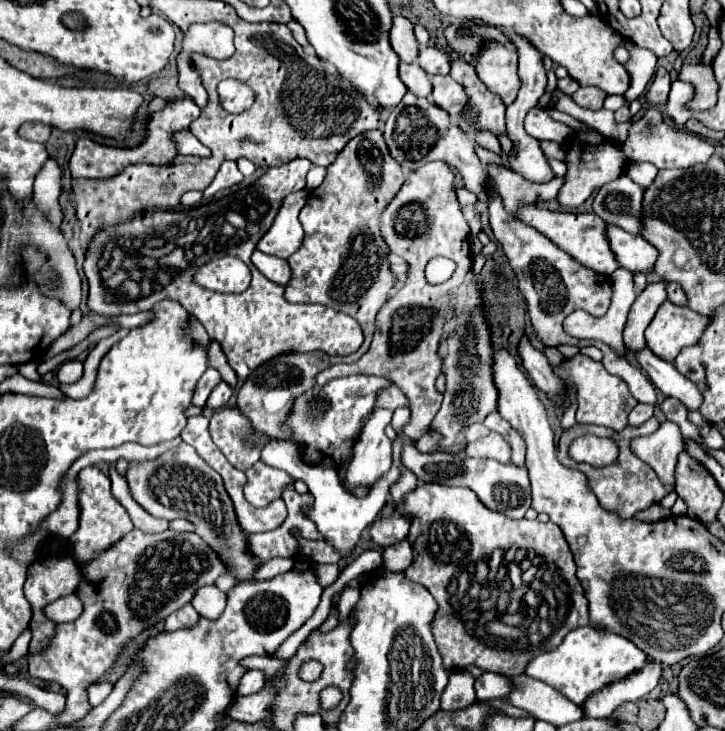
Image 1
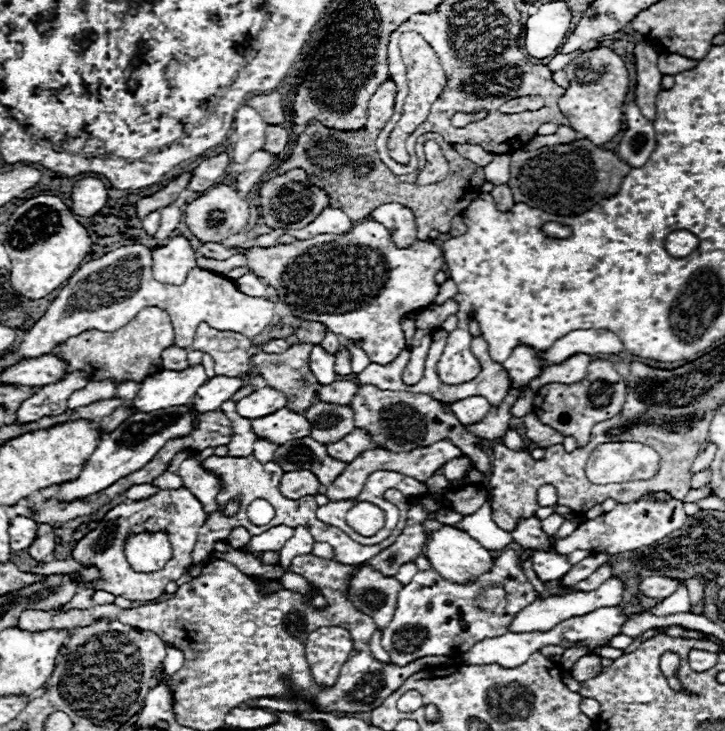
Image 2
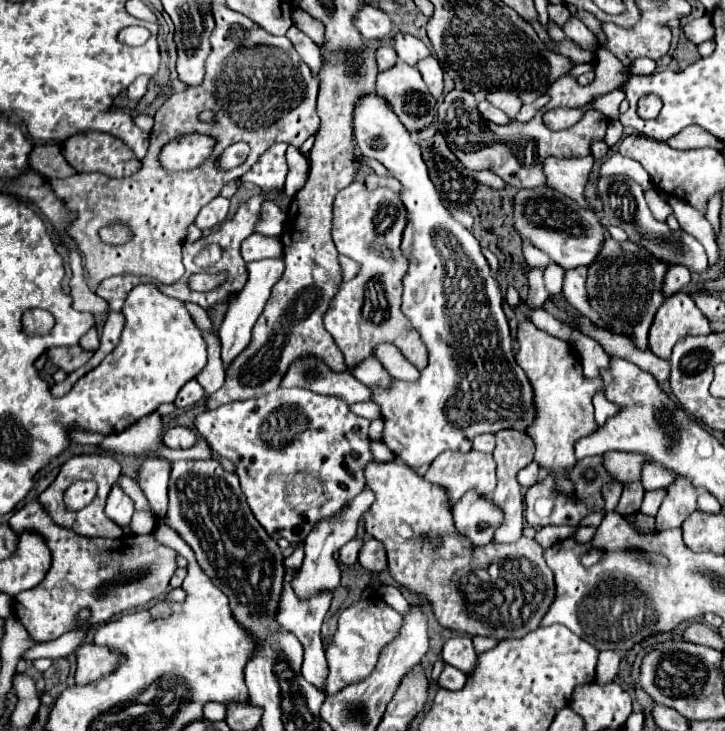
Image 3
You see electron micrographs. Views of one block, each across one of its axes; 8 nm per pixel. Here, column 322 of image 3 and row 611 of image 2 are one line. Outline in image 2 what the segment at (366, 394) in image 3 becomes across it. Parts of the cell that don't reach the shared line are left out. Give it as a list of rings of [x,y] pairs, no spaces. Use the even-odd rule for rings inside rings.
[[[364,566],[350,580],[350,600],[354,606],[374,618],[378,628],[386,628],[396,610],[396,598],[402,584],[394,576],[382,576],[380,572]]]

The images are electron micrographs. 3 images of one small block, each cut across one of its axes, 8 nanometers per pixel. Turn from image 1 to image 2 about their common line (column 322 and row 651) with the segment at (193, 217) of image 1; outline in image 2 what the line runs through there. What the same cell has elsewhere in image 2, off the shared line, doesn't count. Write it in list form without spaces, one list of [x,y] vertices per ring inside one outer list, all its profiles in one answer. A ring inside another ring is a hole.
[[[322,626],[306,638],[306,656],[312,678],[318,684],[334,686],[342,664],[350,658],[354,640],[346,628]]]

